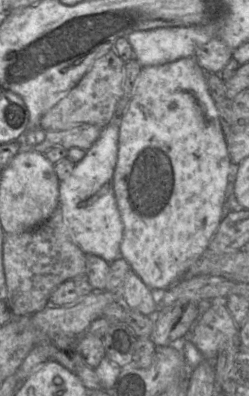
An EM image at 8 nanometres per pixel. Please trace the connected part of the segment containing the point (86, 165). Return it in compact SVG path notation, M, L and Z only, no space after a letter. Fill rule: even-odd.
M114 115L113 120L102 129L97 141L86 151L84 158L76 163L71 174L59 184L59 208L73 242L85 254L96 255L108 263L121 257L120 244L123 239L123 223L113 188L113 176L118 158L120 119Z

